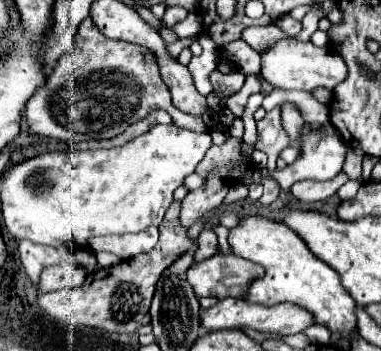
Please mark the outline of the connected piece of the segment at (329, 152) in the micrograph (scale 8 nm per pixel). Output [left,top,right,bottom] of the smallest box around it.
[261,123,347,189]

